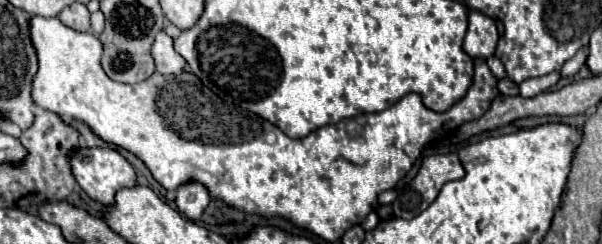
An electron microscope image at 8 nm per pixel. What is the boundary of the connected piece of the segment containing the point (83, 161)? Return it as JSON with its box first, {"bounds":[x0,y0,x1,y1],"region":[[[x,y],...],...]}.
{"bounds":[70,148,136,204],"region":[[[88,148],[88,154],[84,154],[82,158],[78,158],[78,154],[74,152],[74,156],[70,156],[70,168],[80,188],[100,204],[112,204],[116,190],[136,184],[136,172],[130,162],[120,152],[110,148]]]}

